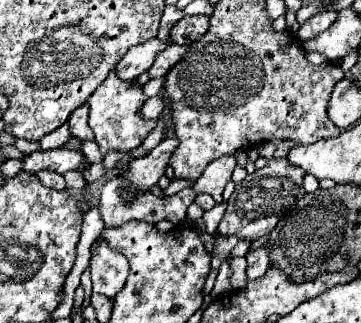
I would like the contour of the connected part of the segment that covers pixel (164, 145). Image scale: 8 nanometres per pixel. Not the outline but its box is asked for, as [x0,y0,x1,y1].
[122,137,178,191]

